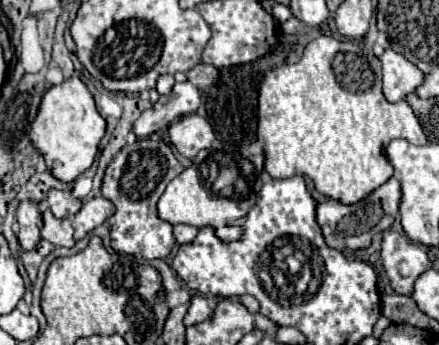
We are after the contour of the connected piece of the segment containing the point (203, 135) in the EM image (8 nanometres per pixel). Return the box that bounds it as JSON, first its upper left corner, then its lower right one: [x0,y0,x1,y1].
[163,114,215,160]

